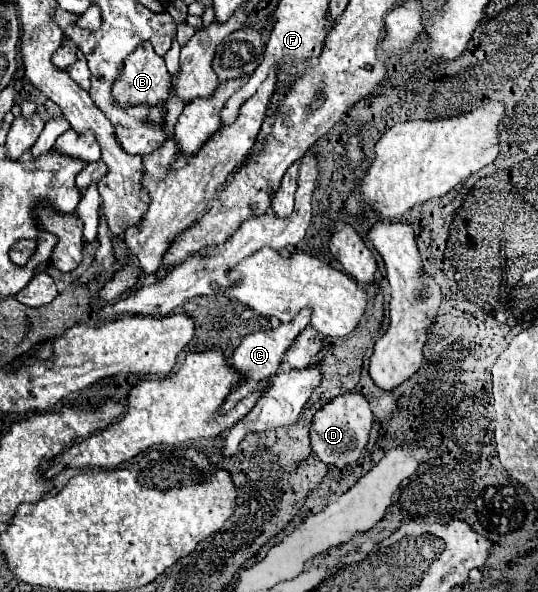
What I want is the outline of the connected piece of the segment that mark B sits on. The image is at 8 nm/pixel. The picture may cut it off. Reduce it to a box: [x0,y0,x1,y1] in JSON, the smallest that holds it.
[111,42,169,108]

